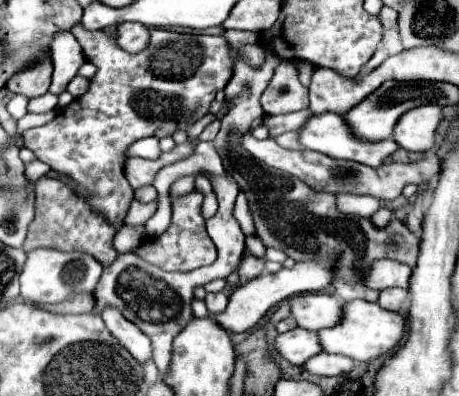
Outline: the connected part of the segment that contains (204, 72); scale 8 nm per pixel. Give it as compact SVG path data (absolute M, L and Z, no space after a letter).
M77 24L71 32L79 40L85 58L89 58L97 66L97 74L91 78L89 90L81 96L81 100L73 100L65 110L59 112L53 122L23 132L25 146L33 150L39 160L49 164L53 172L69 178L69 188L79 198L83 198L93 212L101 214L113 226L123 226L129 206L135 200L135 190L129 182L123 182L127 148L145 136L155 136L165 122L187 122L189 126L203 118L209 112L215 94L223 90L229 82L233 60L229 56L229 46L223 36L179 34L173 30L151 28L151 40L147 50L133 56L121 50L105 30L87 32Z

